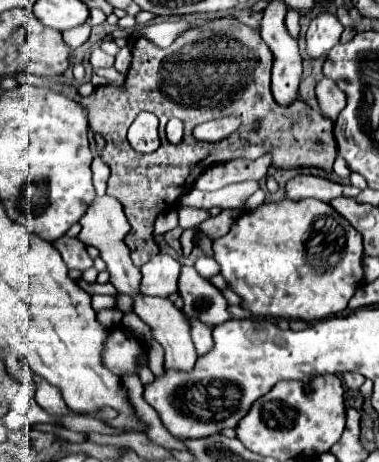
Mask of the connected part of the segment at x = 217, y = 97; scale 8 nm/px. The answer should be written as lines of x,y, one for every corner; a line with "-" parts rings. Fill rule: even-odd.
214,19
206,25
192,27
192,33
182,33
182,37
178,37
178,41
168,49
148,47
146,41
136,41
136,47
132,47
132,69
122,87
96,87
90,97
76,99
88,107
90,129
106,139
102,159
112,169
106,193
116,197
124,207
130,223
126,245
130,247
130,257
136,267
142,267
146,261
150,261
150,257
160,253
160,245
154,241
154,217
164,209
174,207
176,199
192,187
198,173
204,171
206,165
226,161
226,151
230,145
238,147
242,141
248,141
240,131
218,143
198,141
192,135
192,129
198,123
230,113
238,115
242,123
258,121
258,131
264,135
264,139
258,141
266,145
266,151
272,153
274,165
332,169
336,157
336,153
332,153
332,123
322,119
320,111
316,111
316,117
310,117
314,123
308,123
308,127
304,125
300,131
296,131
296,107
310,109
310,105
296,101
290,107
280,107
274,101
270,91
274,55
270,53
268,45
264,45
260,33
258,47
242,41
246,39
246,31
240,31
242,27
236,21
238,19
-
140,111
150,111
160,119
162,145
150,155
136,153
126,139
126,131
-
172,117
184,121
184,139
178,145
168,143
164,135
164,125

